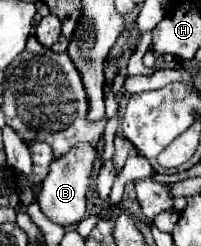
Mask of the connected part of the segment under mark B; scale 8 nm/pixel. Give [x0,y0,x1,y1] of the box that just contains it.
[38,143,98,227]

